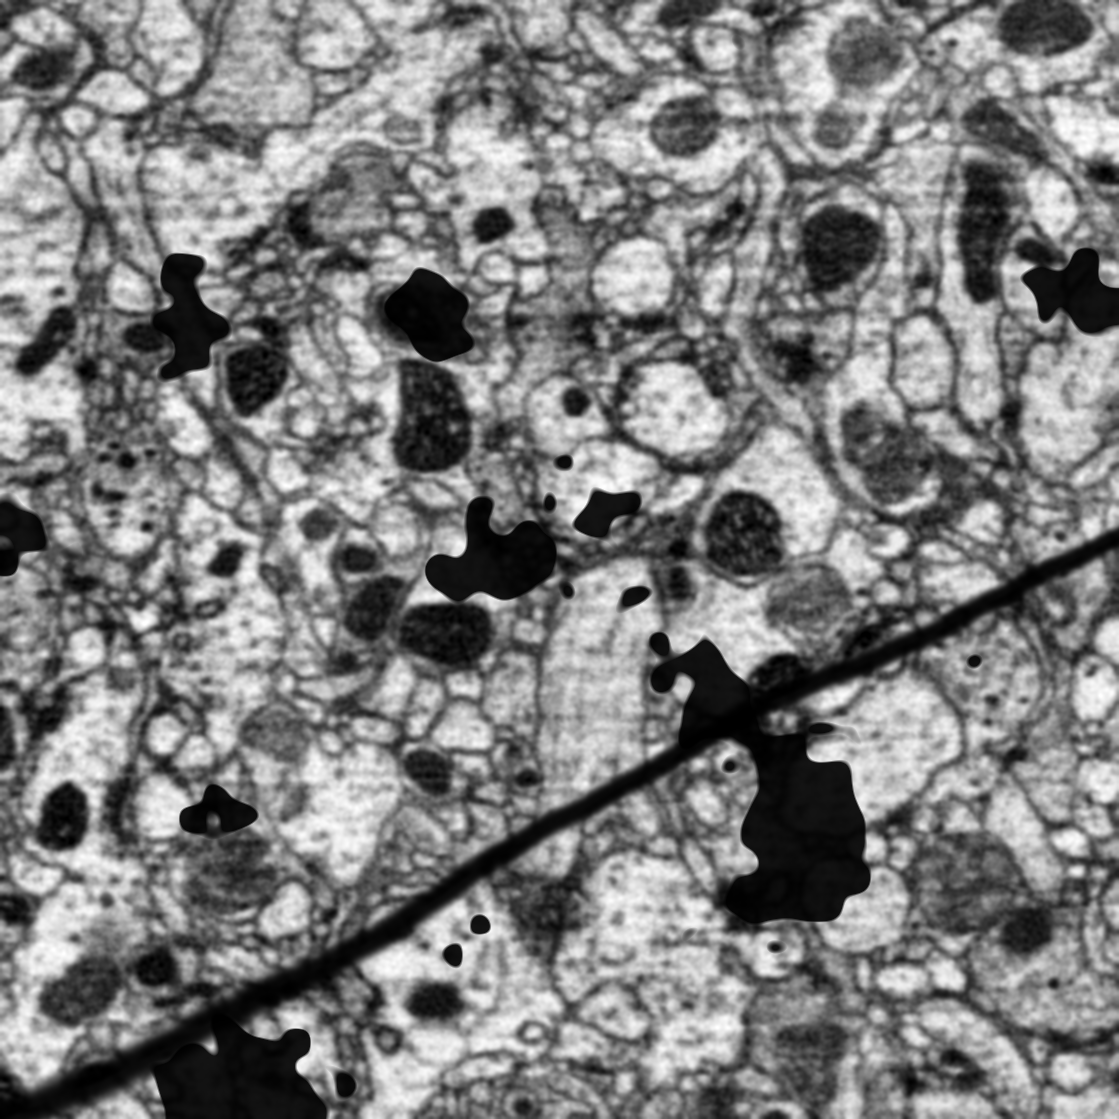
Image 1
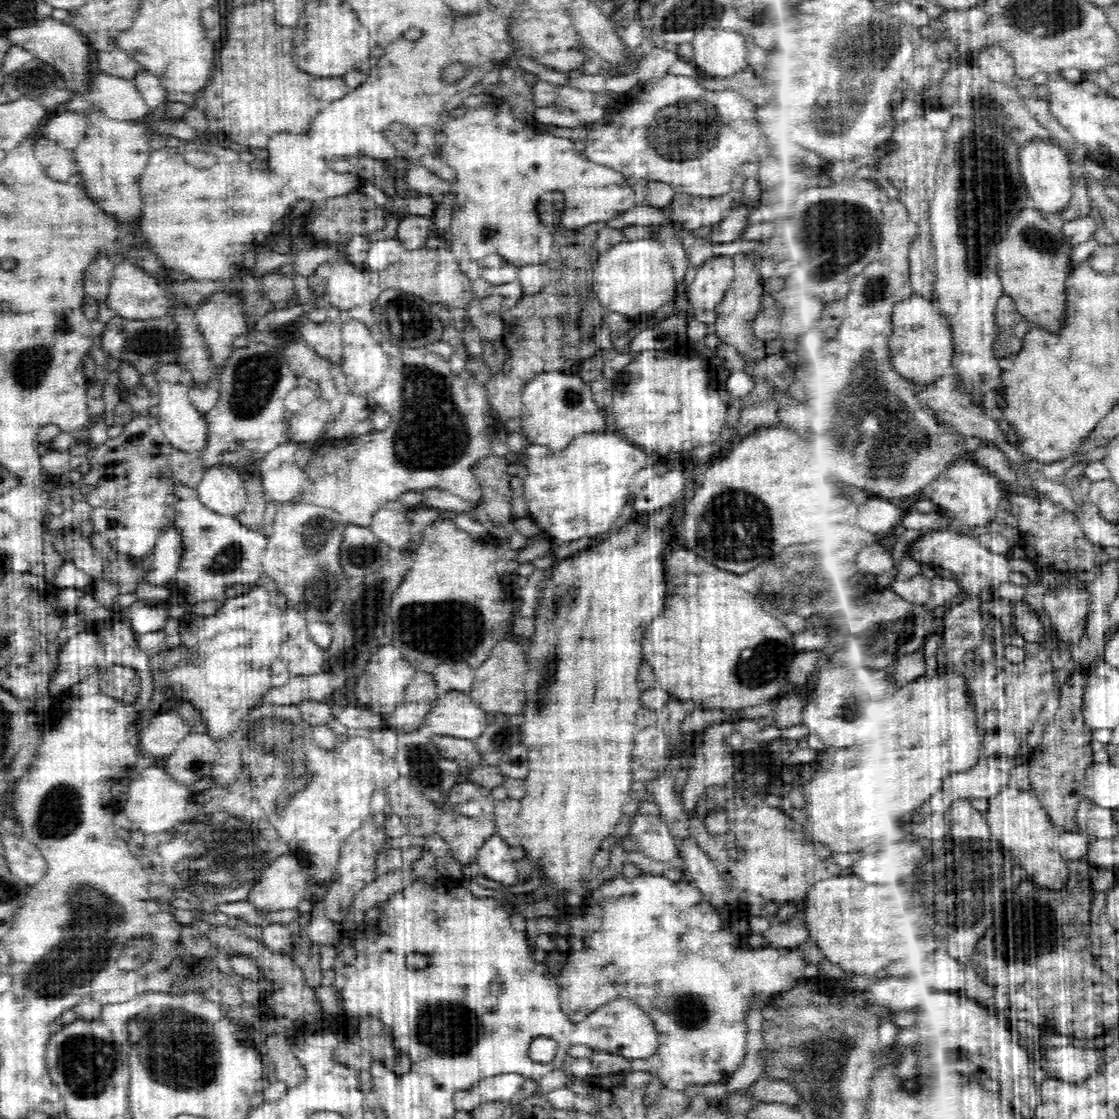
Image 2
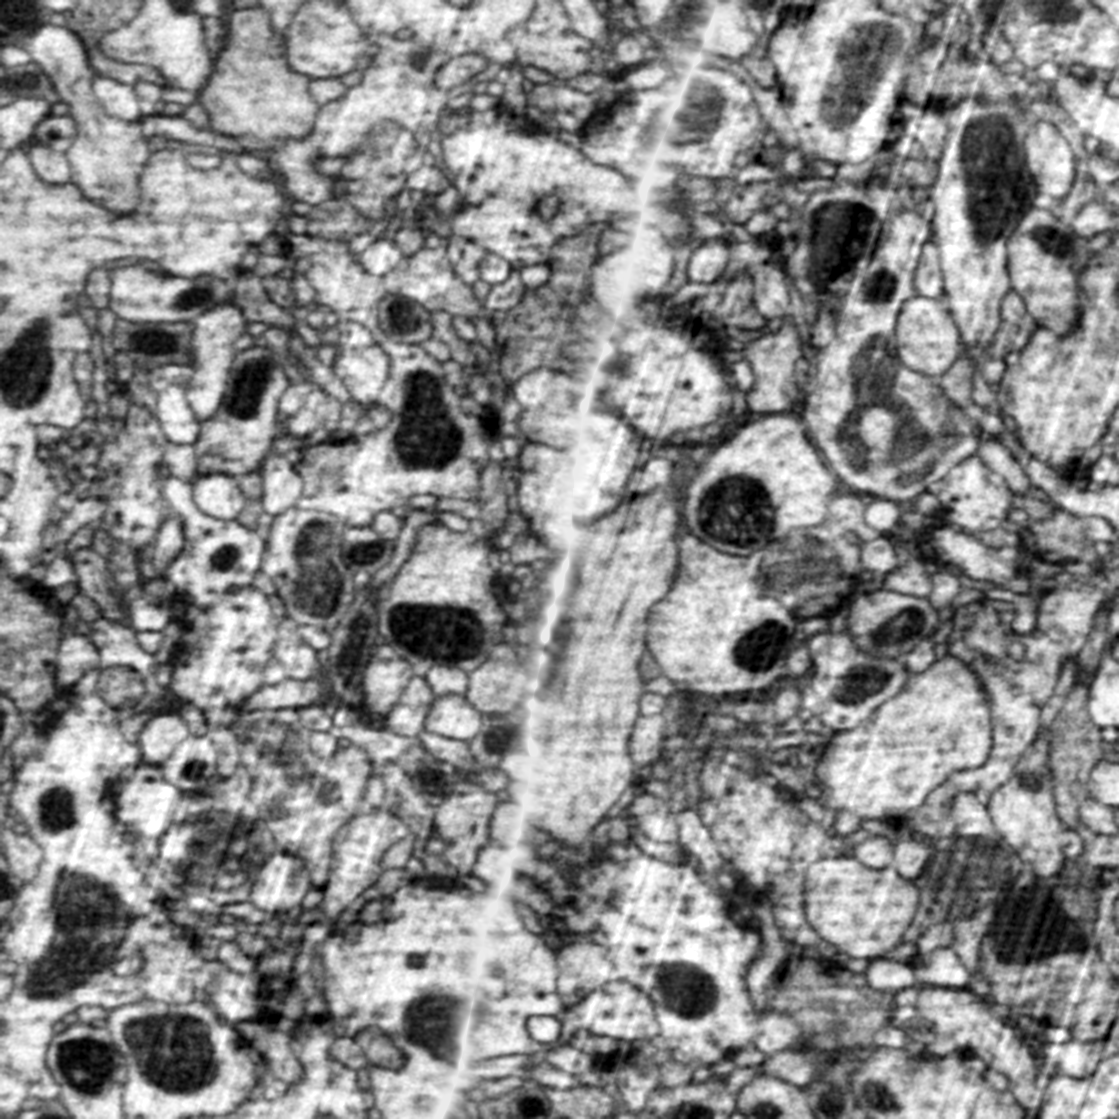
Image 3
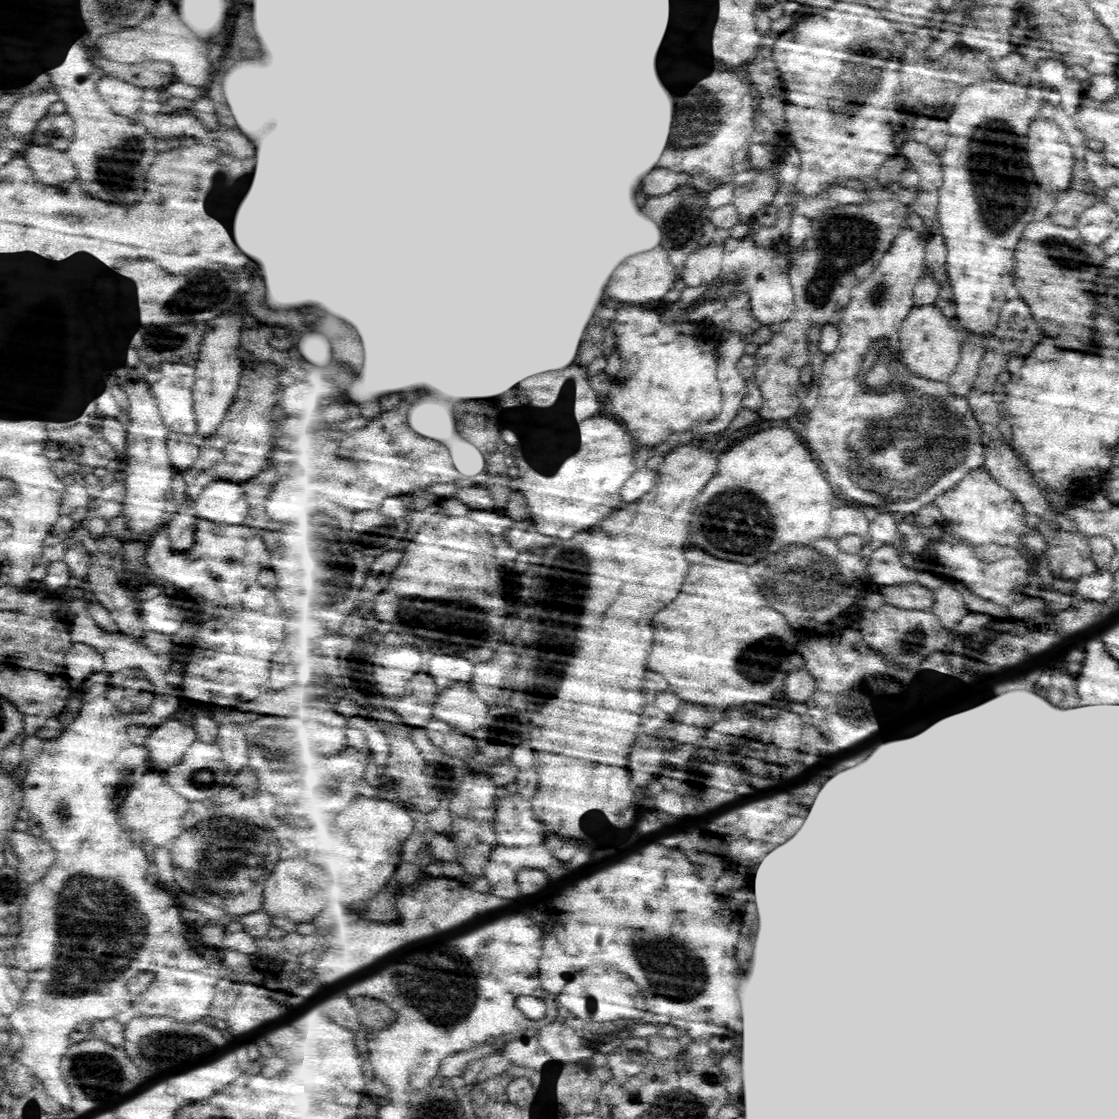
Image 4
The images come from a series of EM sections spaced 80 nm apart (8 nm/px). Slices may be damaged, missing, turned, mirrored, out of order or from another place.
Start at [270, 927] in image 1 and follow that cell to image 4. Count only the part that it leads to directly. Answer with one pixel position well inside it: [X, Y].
[295, 892]

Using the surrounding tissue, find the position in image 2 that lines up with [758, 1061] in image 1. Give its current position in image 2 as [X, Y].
[762, 1075]

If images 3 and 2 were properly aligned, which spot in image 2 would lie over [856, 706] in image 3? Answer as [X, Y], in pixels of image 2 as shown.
[858, 723]

